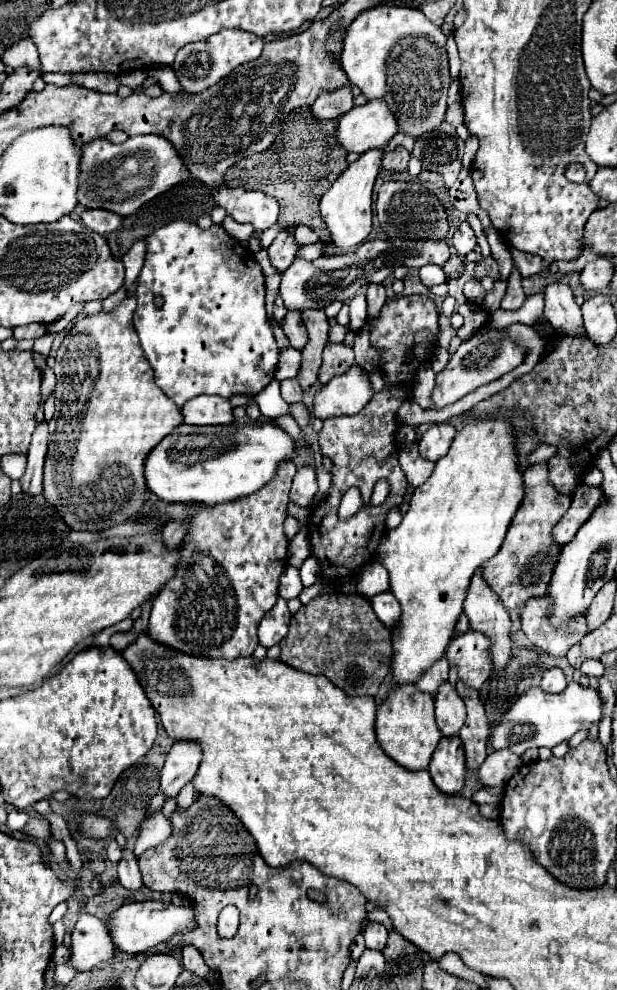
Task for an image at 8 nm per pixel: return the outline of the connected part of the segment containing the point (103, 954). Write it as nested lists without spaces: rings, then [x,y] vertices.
[[[80,905],[80,919],[72,933],[70,951],[72,951],[72,957],[68,965],[78,969],[78,973],[90,971],[100,961],[112,959],[116,953],[108,927],[100,919],[88,915],[84,905]]]

